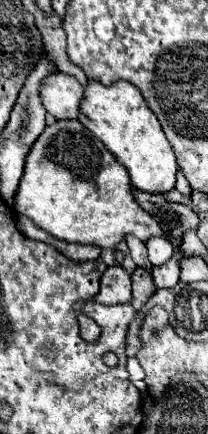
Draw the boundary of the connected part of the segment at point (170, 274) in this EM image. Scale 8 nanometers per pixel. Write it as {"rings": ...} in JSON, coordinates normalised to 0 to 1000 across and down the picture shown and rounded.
{"rings":[[[837,583],[837,592],[779,611],[779,615],[740,615],[731,620],[731,638],[740,638],[740,652],[750,661],[837,661],[856,652],[856,634],[865,634],[865,620],[856,620],[856,601],[875,597],[875,583]]]}

